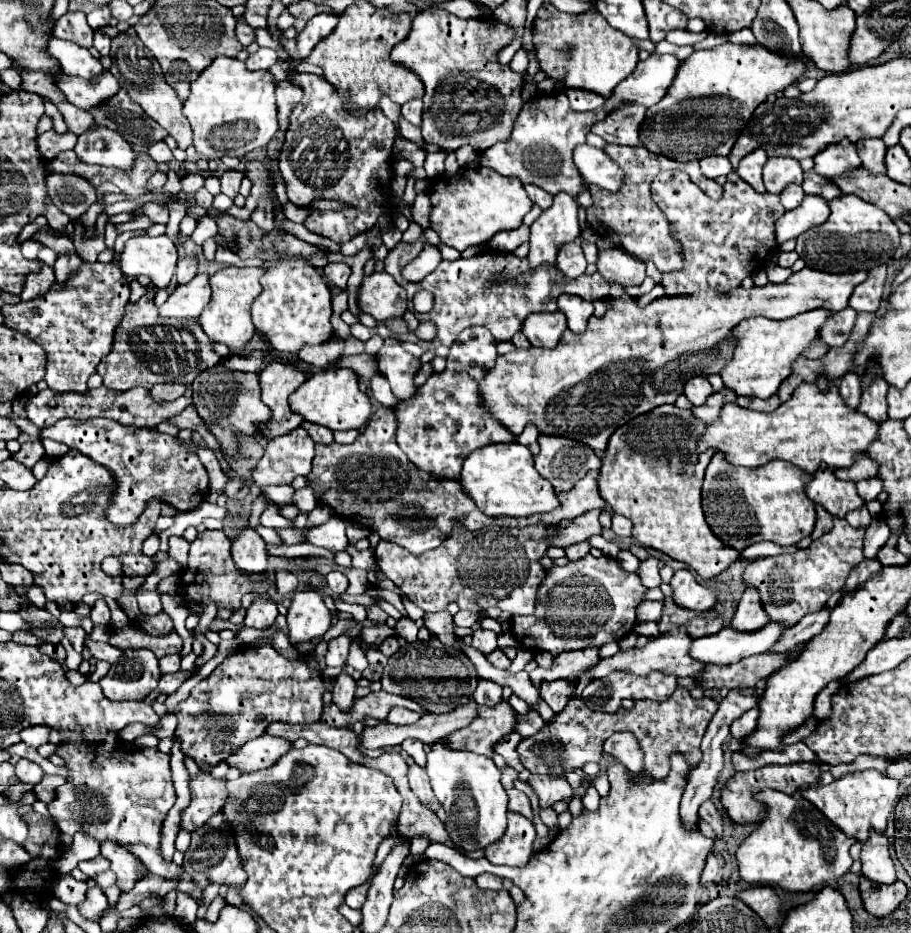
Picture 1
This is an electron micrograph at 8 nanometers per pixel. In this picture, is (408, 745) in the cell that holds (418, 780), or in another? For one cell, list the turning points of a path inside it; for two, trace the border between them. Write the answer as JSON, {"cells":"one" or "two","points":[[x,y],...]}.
{"cells":"two","points":[[401,745],[403,750],[405,750],[415,760],[415,766],[421,766],[422,768],[426,768]]}

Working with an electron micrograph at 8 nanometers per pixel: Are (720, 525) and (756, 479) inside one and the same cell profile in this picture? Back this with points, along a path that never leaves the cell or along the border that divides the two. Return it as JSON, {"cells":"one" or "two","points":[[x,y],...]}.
{"cells":"one","points":[[725,495]]}

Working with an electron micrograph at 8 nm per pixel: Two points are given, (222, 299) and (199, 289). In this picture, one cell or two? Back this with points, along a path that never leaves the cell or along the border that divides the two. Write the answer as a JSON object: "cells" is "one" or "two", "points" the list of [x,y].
{"cells":"two","points":[[198,321],[199,316],[203,313],[205,306],[208,306],[212,296],[209,282],[210,277]]}

